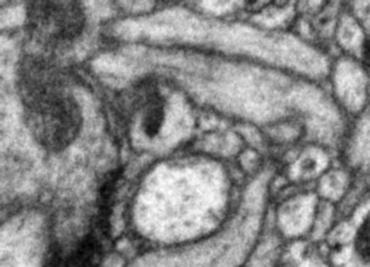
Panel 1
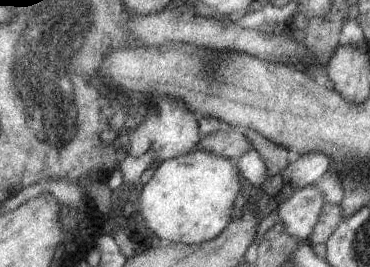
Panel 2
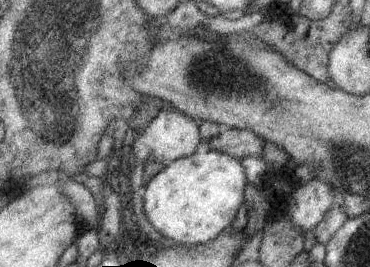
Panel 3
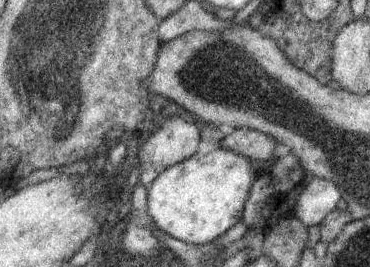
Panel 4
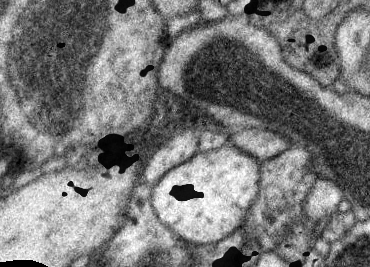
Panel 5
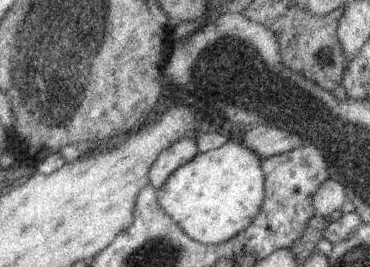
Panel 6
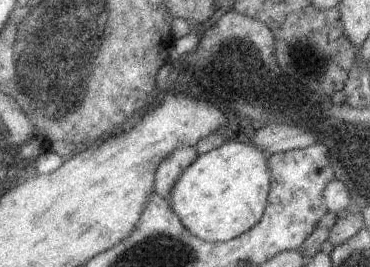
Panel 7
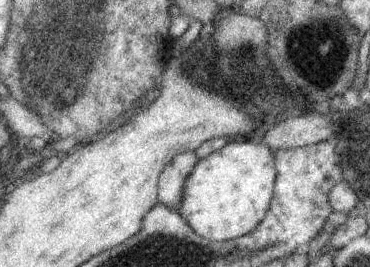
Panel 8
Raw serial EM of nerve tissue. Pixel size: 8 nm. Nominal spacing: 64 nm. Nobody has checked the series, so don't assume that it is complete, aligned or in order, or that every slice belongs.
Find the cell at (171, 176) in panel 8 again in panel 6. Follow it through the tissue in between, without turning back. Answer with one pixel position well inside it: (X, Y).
(187, 151)

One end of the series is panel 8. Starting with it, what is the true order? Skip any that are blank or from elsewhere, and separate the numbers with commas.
8, 7, 6, 5, 4, 3, 2, 1

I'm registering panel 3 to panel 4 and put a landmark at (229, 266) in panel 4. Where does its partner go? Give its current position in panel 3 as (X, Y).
(229, 266)

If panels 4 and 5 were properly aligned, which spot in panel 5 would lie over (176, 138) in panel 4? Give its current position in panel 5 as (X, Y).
(176, 138)

